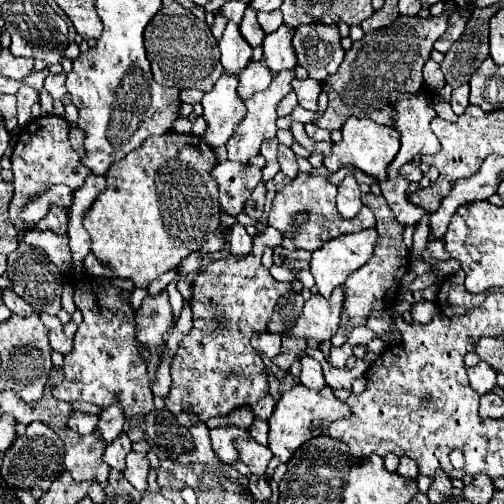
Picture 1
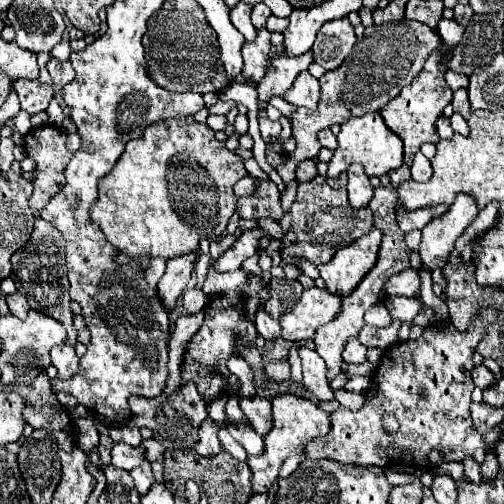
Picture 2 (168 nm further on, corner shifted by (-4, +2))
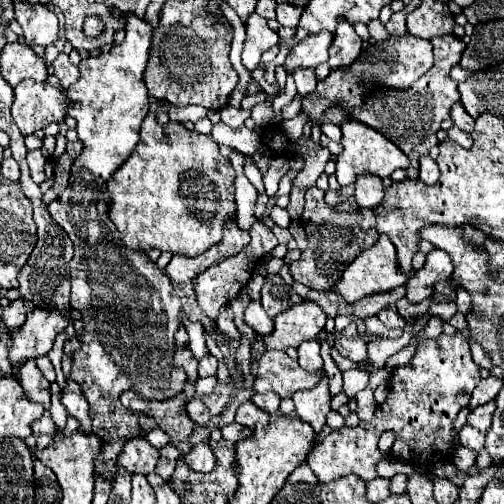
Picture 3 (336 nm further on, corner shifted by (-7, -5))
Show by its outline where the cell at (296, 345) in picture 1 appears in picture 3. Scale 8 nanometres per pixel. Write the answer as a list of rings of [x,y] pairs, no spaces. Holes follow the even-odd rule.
[[[265,392],[265,394],[255,394],[255,396],[251,398],[251,402],[253,402],[255,406],[259,406],[261,410],[269,412],[269,414],[275,414],[275,412],[279,410],[281,398],[279,398],[275,392]]]

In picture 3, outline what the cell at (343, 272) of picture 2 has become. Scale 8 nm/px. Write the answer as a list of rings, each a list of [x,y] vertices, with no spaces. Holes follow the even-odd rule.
[[[385,234],[379,236],[379,240],[367,248],[363,254],[359,254],[341,274],[339,282],[335,284],[335,292],[343,296],[343,300],[347,304],[357,302],[359,298],[367,296],[367,294],[375,294],[375,292],[387,292],[391,288],[397,288],[399,284],[405,284],[411,278],[411,274],[401,274],[399,272],[399,264],[397,264],[397,254],[395,254],[395,246],[389,242],[389,238]]]

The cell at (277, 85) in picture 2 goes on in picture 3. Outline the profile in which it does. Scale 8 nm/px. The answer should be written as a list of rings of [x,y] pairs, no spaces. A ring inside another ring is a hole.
[[[321,32],[321,36],[307,36],[303,42],[295,44],[287,58],[285,58],[285,70],[287,74],[293,74],[295,68],[315,68],[323,64],[329,56],[329,44],[333,40],[333,34]]]

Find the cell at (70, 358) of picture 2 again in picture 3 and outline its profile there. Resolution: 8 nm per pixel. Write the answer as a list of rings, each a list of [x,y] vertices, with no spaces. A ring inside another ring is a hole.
[[[67,378],[67,382],[65,382],[63,394],[61,394],[61,404],[67,408],[67,412],[73,418],[77,418],[81,422],[81,430],[89,434],[91,432],[91,418],[87,416],[89,404],[81,392],[81,386],[71,378]]]

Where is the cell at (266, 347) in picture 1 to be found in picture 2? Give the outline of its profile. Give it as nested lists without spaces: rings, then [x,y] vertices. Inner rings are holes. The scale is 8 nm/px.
[[[260,307],[260,309],[256,311],[256,331],[258,331],[266,341],[270,341],[270,339],[274,339],[274,337],[280,335],[280,323],[278,323],[276,319],[268,317],[268,313]]]

